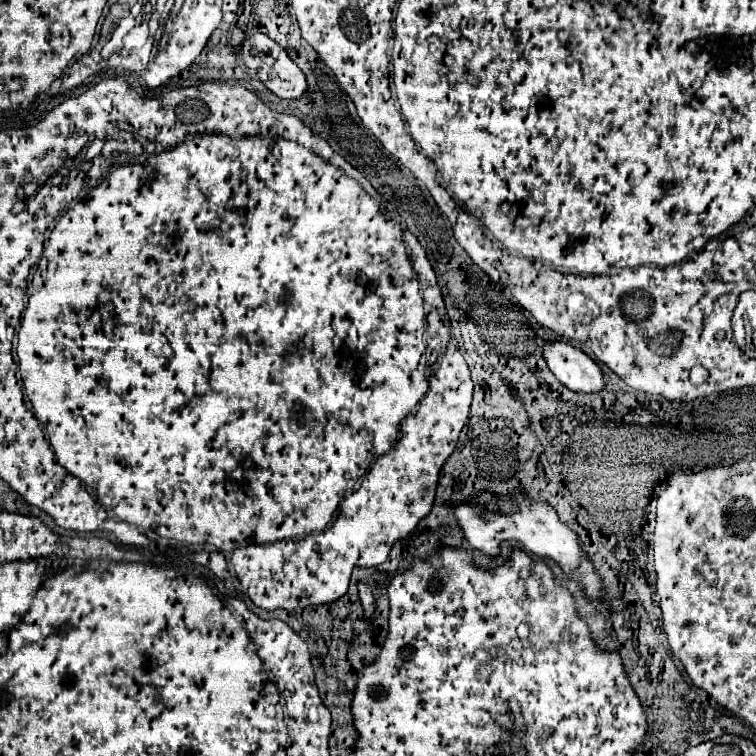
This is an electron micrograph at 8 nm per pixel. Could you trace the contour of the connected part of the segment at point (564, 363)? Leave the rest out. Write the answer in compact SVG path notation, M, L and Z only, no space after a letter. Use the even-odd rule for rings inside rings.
M554 342L544 346L544 358L554 376L574 392L594 394L604 390L604 374L596 360L582 350Z

